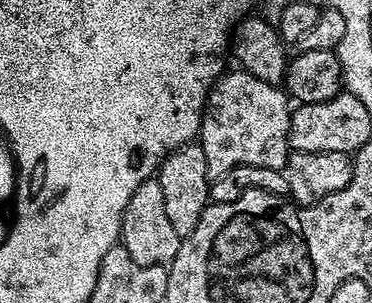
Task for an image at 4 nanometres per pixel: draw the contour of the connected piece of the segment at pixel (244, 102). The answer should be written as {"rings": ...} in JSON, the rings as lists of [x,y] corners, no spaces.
{"rings":[[[242,69],[234,70],[219,76],[217,85],[207,95],[203,109],[199,144],[205,153],[207,174],[215,178],[241,164],[284,170],[291,134],[288,96],[274,83],[257,81],[257,77]]]}

